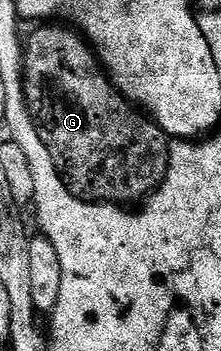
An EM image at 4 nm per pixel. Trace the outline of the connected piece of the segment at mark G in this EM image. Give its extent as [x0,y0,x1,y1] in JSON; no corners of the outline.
[22,25,170,205]

